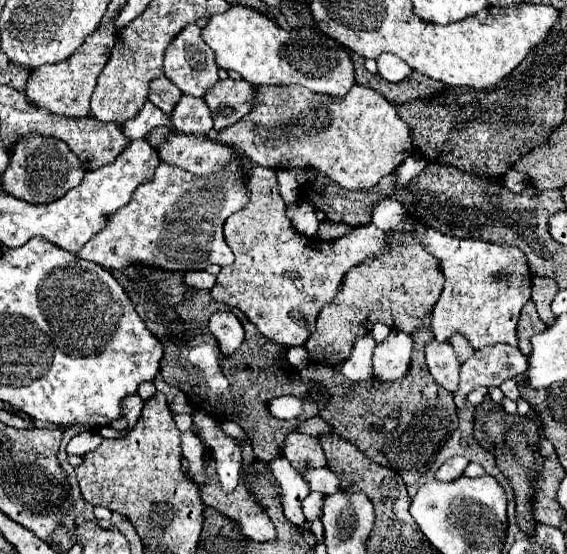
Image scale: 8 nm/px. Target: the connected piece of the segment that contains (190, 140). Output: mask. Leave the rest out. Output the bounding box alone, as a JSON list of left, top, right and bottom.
[157,131,237,177]

